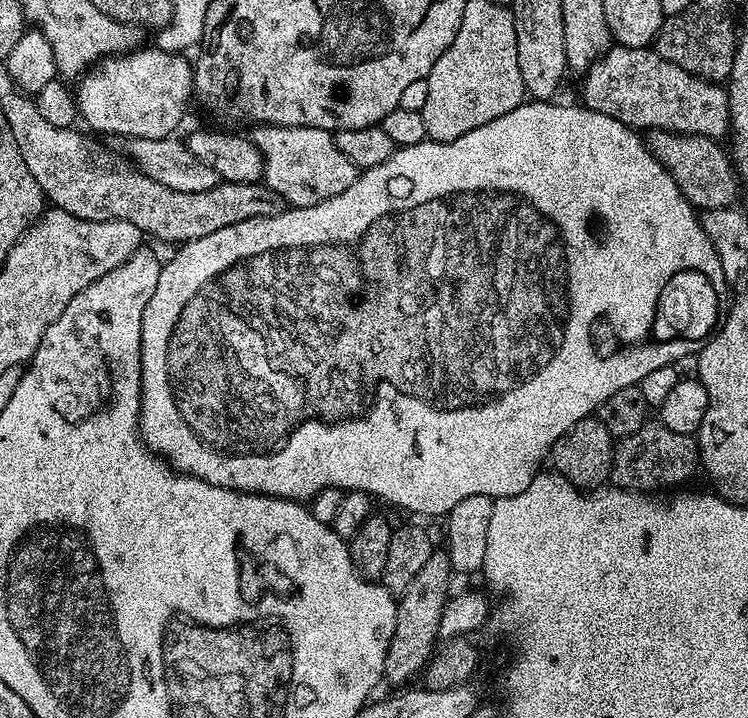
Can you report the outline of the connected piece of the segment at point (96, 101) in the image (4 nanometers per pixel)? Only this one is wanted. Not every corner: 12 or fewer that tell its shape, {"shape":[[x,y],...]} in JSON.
{"shape":[[155,46],[109,56],[75,89],[93,133],[170,138],[193,63]]}

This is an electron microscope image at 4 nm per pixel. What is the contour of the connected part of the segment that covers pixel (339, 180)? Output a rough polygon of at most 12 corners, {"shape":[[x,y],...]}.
{"shape":[[257,127],[263,183],[293,208],[354,186],[321,128]]}

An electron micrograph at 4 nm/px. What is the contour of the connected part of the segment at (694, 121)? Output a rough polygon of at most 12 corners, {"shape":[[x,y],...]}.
{"shape":[[613,46],[583,107],[628,128],[729,135],[719,83]]}

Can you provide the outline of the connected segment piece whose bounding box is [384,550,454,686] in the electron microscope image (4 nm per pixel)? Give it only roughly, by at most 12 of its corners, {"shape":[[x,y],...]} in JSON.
{"shape":[[433,550],[399,593],[387,683],[428,667],[453,591],[447,551]]}

